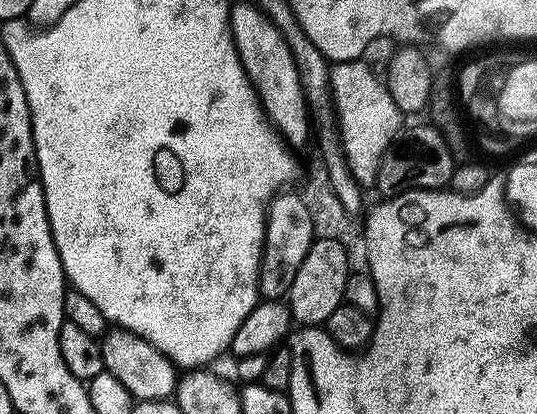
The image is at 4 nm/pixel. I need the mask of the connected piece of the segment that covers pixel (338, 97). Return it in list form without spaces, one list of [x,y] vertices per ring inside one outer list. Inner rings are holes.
[[[365,59],[344,60],[335,63],[330,70],[330,91],[332,93],[332,107],[336,113],[336,126],[340,131],[340,143],[347,164],[359,185],[373,185],[378,179],[378,167],[382,155],[388,150],[391,140],[398,137],[403,127],[404,113],[392,102],[392,94],[386,89],[381,79],[374,77],[374,72],[365,64]]]

